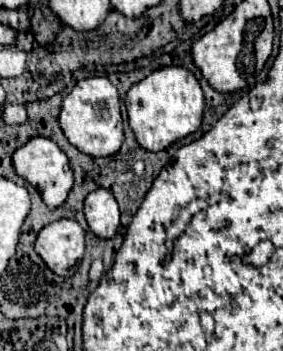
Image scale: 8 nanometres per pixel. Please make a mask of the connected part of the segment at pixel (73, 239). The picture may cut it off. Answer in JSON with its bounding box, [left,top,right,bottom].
[36,219,84,277]

